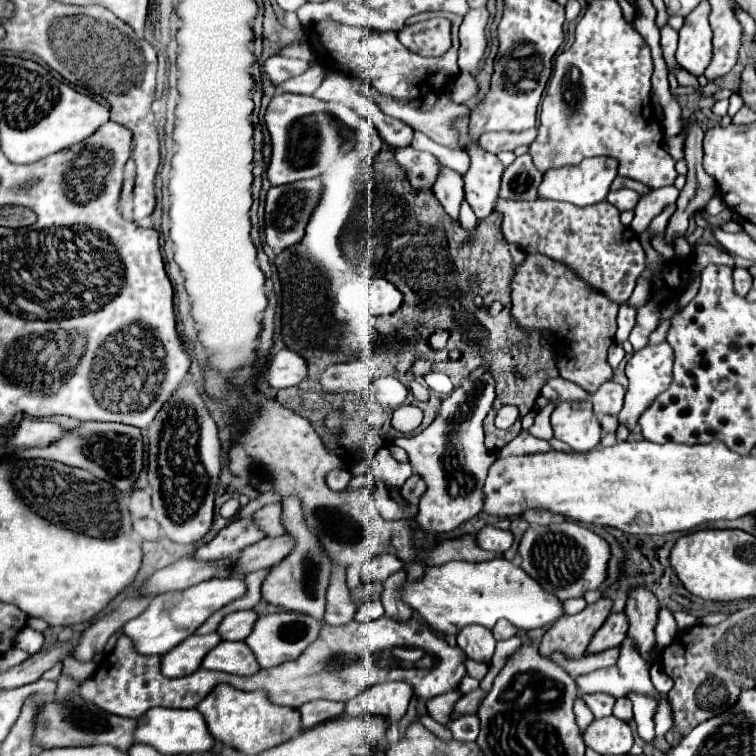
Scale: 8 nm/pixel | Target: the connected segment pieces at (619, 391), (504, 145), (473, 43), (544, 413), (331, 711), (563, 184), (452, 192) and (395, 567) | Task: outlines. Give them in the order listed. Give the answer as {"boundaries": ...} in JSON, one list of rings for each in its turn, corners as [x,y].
{"boundaries":[[[[610,381],[604,383],[600,387],[600,391],[596,391],[592,395],[592,405],[594,405],[594,413],[596,415],[618,415],[624,403],[624,387],[620,387],[618,383]]],[[[532,127],[522,133],[512,133],[512,131],[500,131],[500,133],[486,133],[480,139],[480,145],[490,151],[490,153],[500,153],[500,151],[514,151],[520,145],[528,145],[536,139],[538,129]]],[[[486,7],[470,9],[470,13],[464,17],[460,25],[460,51],[458,51],[458,67],[462,73],[478,73],[480,61],[484,59],[488,37],[486,37],[486,25],[488,25],[490,13]]],[[[550,401],[544,409],[538,411],[538,415],[534,419],[534,425],[528,429],[530,435],[534,435],[538,439],[546,439],[546,441],[550,441],[554,437],[552,435],[552,427],[550,427],[550,413],[552,413],[554,405],[556,405],[556,401]]],[[[310,701],[300,707],[304,729],[310,729],[324,721],[336,719],[342,713],[344,713],[344,703],[334,703],[334,701]]],[[[610,157],[584,159],[578,167],[562,167],[558,171],[548,171],[544,175],[542,185],[540,185],[540,197],[554,199],[554,201],[568,201],[578,207],[594,205],[594,203],[600,203],[606,199],[616,175],[618,175],[618,161],[616,159],[610,159]]],[[[440,165],[440,173],[438,179],[434,183],[434,195],[438,197],[438,201],[442,203],[442,207],[446,209],[446,213],[452,219],[458,219],[458,207],[464,199],[464,181],[462,175],[452,171],[446,165]]],[[[390,553],[376,555],[362,565],[362,581],[376,583],[378,579],[388,579],[392,573],[400,571],[402,567],[404,563],[396,555],[390,555]]]]}

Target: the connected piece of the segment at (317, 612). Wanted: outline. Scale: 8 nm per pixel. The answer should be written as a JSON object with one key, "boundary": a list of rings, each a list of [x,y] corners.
{"boundary":[[[282,497],[284,507],[284,523],[286,531],[292,535],[298,535],[298,547],[292,551],[282,563],[270,569],[270,575],[262,583],[262,597],[272,603],[280,605],[288,611],[310,615],[316,621],[324,621],[324,609],[326,609],[326,589],[330,583],[330,563],[326,563],[326,555],[318,551],[318,539],[306,531],[304,519],[302,519],[302,501],[298,497]]]}

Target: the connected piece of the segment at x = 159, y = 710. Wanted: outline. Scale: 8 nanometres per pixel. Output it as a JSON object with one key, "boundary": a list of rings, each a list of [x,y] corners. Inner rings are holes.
{"boundary":[[[154,707],[146,711],[136,725],[134,739],[138,743],[152,745],[162,755],[192,755],[208,751],[214,745],[214,739],[206,727],[206,721],[200,711],[196,709],[166,709],[166,707]]]}

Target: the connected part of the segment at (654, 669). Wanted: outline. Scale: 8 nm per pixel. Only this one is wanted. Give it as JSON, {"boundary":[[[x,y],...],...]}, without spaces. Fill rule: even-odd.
{"boundary":[[[652,665],[650,667],[650,677],[652,677],[652,685],[654,685],[654,689],[656,691],[660,691],[660,693],[668,693],[670,689],[672,689],[672,679],[662,671],[662,667],[660,665]]]}

